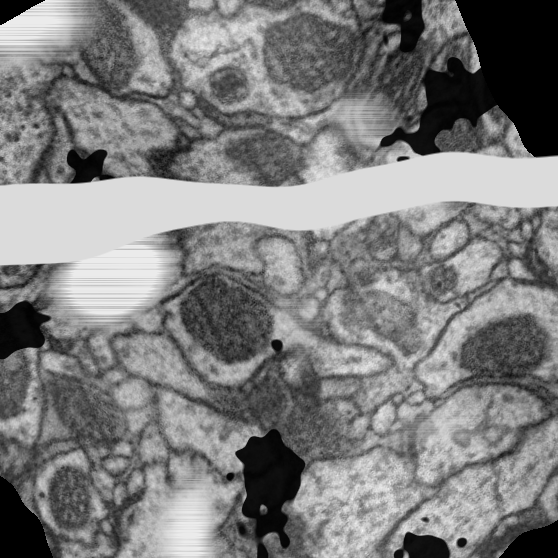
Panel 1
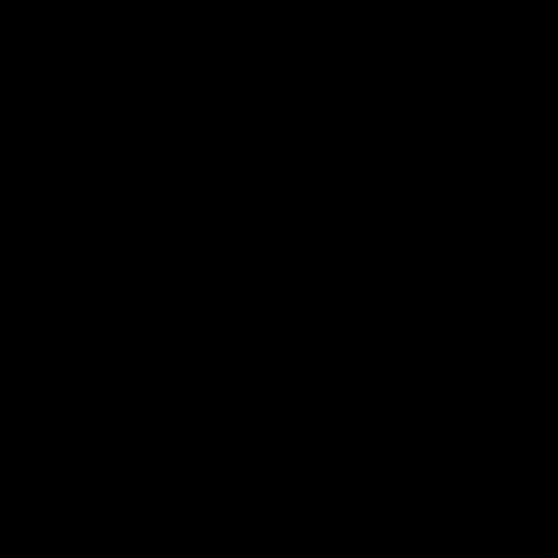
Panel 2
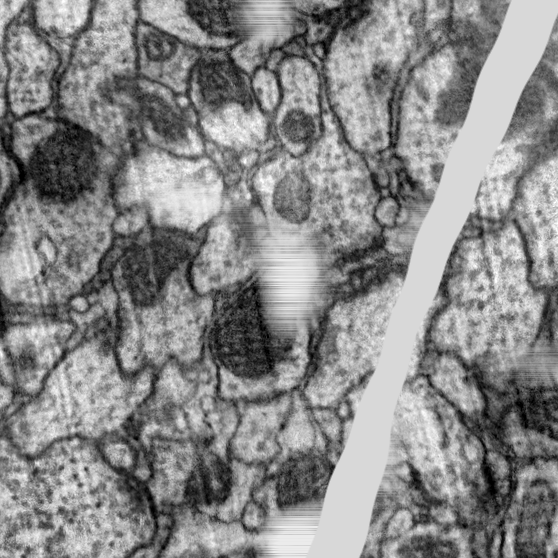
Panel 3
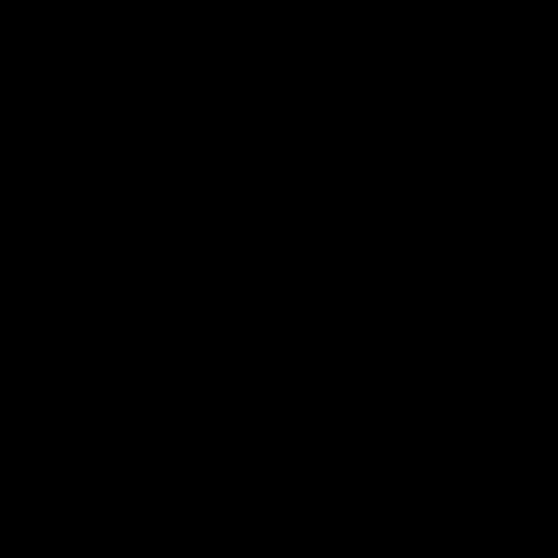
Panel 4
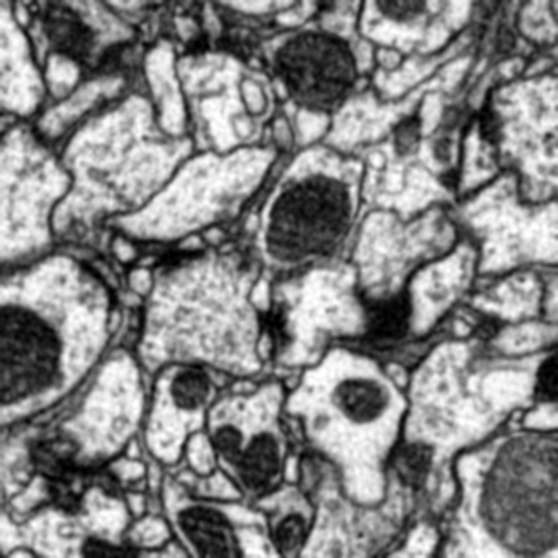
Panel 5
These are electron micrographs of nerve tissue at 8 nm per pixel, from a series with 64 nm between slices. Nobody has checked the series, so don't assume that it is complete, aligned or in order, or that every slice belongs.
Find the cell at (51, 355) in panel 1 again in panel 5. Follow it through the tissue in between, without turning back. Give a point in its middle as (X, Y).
(391, 59)

